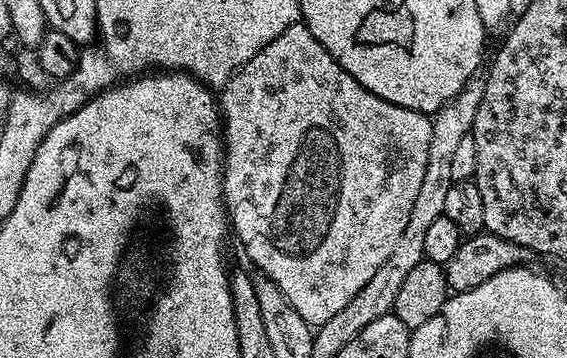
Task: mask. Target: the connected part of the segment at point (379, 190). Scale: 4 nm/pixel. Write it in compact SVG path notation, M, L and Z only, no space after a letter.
M299 22L288 26L288 30L284 30L284 34L280 34L280 38L272 38L272 42L268 42L268 46L264 46L264 50L260 50L260 54L256 54L256 58L252 58L243 68L238 69L230 77L229 82L220 89L220 132L224 137L222 199L226 205L233 235L234 232L238 235L239 242L246 247L247 258L262 271L259 273L278 287L280 294L284 294L284 298L288 298L292 310L296 310L296 314L300 314L300 318L304 318L304 322L308 322L312 326L328 322L328 318L340 314L340 310L344 310L344 306L348 306L348 302L352 302L352 298L356 298L356 294L360 294L360 290L364 290L364 285L371 280L372 274L376 274L376 270L380 270L380 266L384 266L384 262L388 262L388 254L392 254L392 249L396 247L400 234L404 234L404 226L408 226L408 218L412 215L412 206L416 206L416 194L419 193L420 185L423 184L424 170L428 170L428 146L432 143L431 117L427 113L408 110L404 106L388 102L384 98L372 94L372 90L360 86L360 82L356 82L356 78L352 78L352 74L348 74L348 70L344 70L340 66L340 62L336 62L336 58L332 58L332 54L328 54L328 50L324 50L324 46L320 46L320 42L316 42L316 38L309 32L305 24Z

